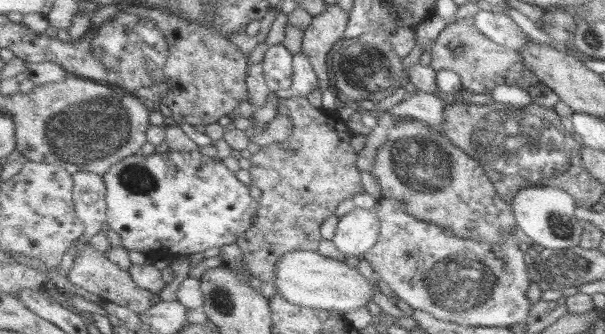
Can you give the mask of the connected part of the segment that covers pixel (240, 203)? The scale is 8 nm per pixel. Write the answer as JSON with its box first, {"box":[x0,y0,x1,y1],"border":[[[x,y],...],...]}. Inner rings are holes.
{"box":[104,150,262,253],"border":[[[200,150],[181,152],[179,169],[171,167],[168,154],[155,152],[126,157],[117,163],[104,176],[108,188],[108,223],[120,234],[122,245],[135,251],[169,248],[171,253],[203,253],[211,247],[224,247],[237,244],[254,225],[255,215],[262,209],[262,202],[257,201],[235,171],[219,159],[203,155]]]}

